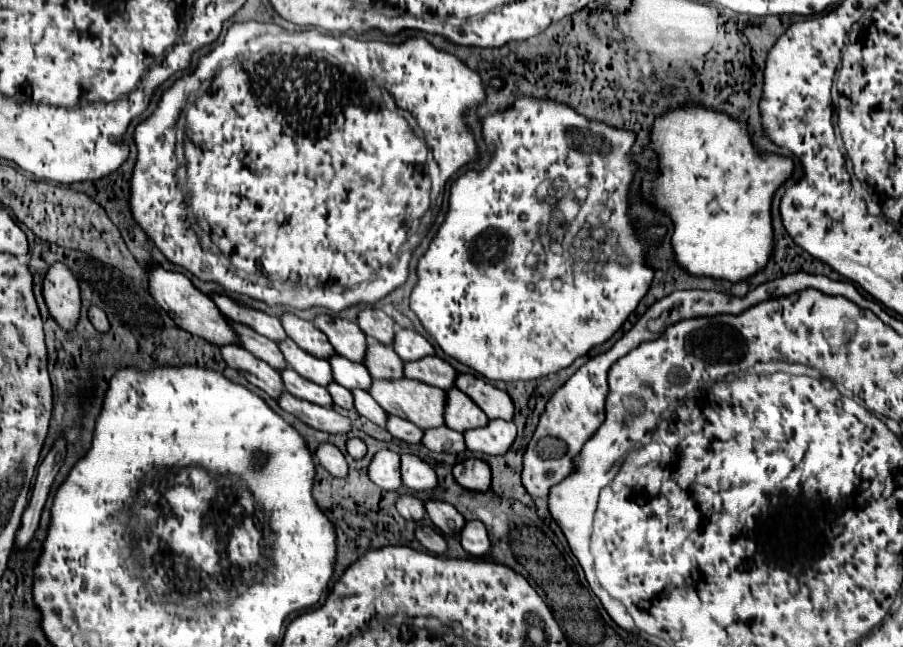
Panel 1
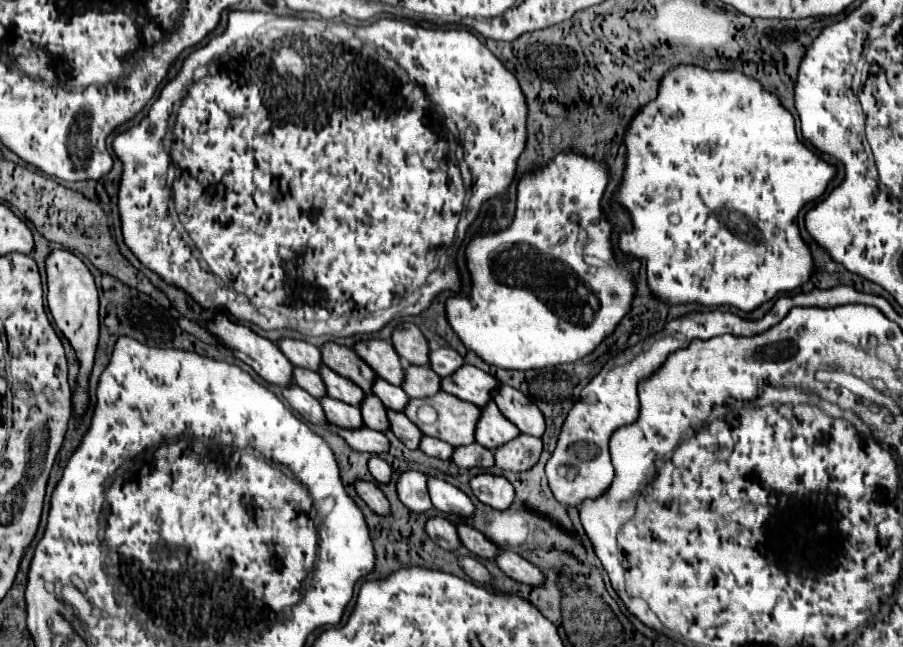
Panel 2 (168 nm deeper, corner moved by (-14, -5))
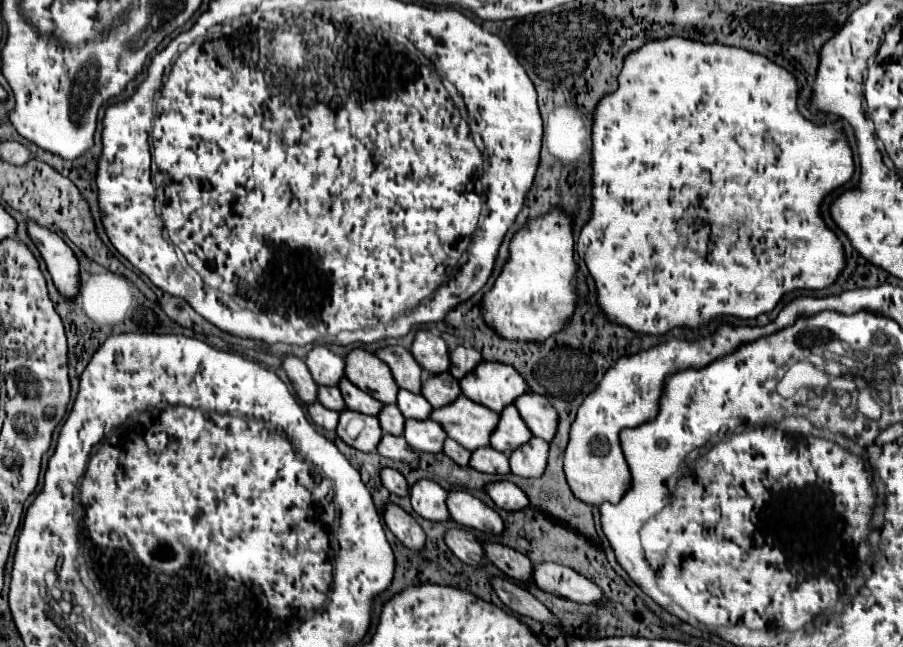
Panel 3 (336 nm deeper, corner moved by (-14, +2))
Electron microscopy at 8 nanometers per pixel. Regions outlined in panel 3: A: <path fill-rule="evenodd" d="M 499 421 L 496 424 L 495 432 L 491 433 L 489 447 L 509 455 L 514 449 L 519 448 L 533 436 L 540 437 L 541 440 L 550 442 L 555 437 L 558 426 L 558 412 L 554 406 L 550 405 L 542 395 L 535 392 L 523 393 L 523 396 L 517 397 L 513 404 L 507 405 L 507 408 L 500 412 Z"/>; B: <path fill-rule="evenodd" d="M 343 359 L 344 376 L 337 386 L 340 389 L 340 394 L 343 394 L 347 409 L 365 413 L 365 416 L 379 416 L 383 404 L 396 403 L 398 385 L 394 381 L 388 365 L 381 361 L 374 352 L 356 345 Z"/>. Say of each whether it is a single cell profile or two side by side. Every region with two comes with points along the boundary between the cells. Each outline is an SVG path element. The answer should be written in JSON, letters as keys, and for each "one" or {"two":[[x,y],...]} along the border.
{"A":{"two":[[513,403],[524,424],[533,435]]},"B":{"two":[[344,376],[363,390],[382,404]]}}

